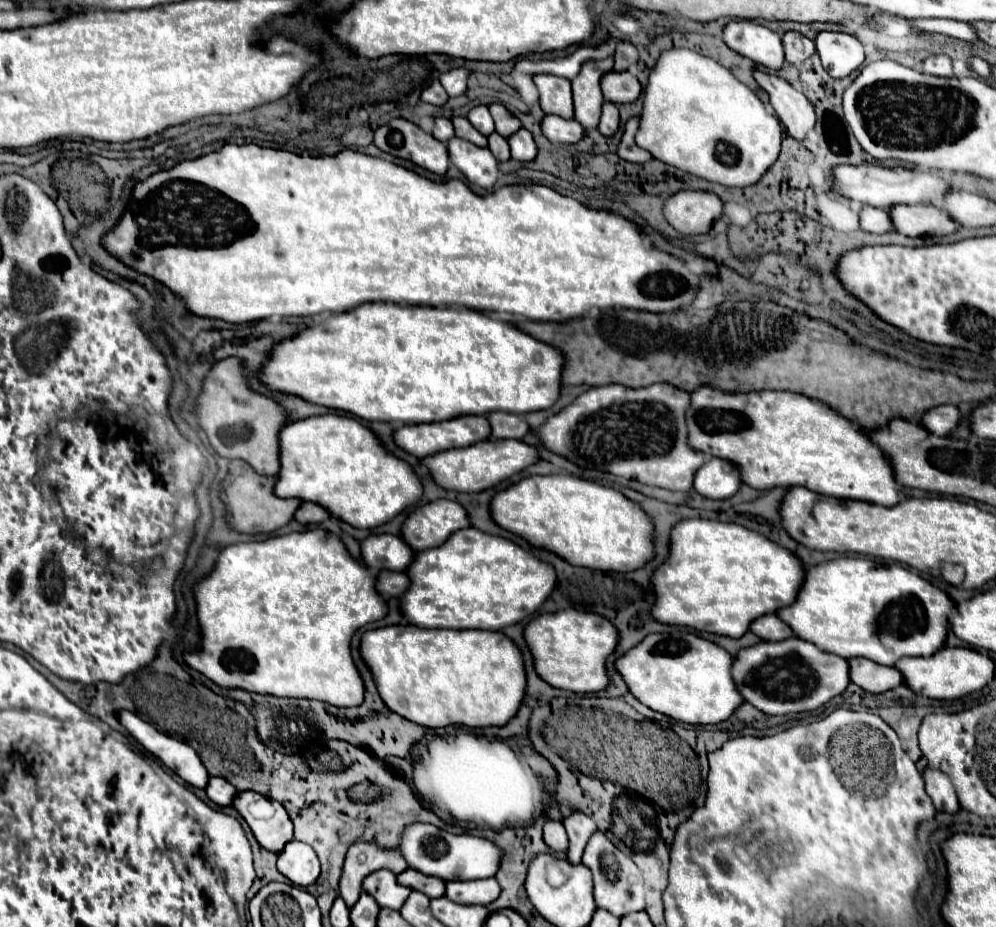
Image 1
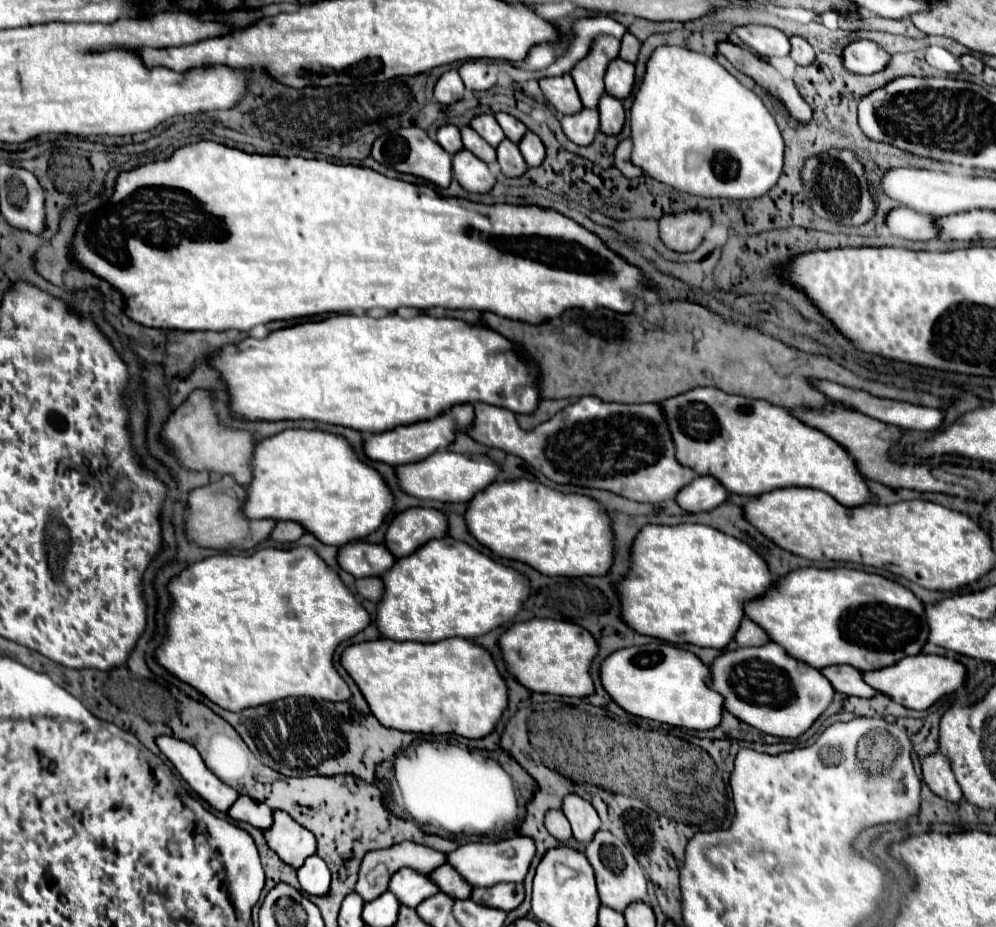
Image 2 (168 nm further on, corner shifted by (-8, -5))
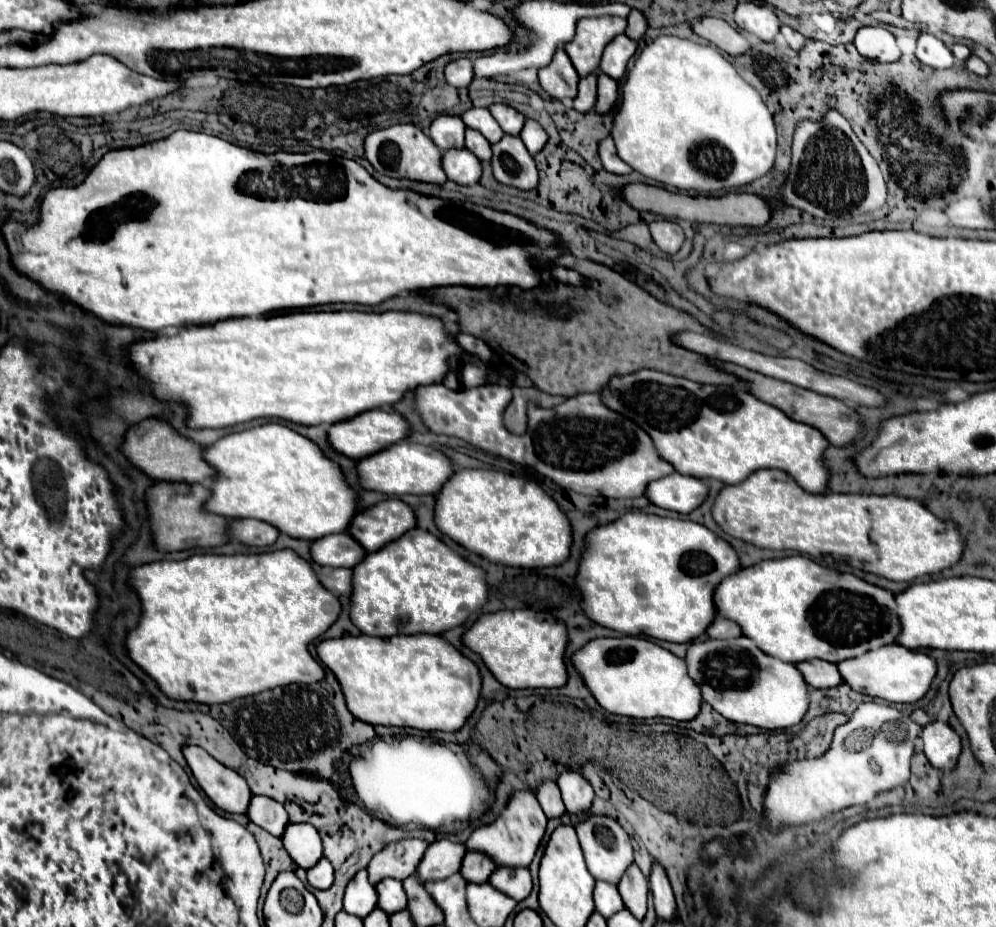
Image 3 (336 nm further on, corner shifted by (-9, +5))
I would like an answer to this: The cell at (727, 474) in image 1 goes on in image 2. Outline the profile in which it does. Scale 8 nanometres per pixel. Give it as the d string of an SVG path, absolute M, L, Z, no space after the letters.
M696 477L688 487L676 493L674 501L688 513L704 513L722 505L726 497L726 489L714 477Z

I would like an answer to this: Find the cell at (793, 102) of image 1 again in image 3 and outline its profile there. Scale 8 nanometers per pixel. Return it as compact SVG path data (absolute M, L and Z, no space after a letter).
M705 17L697 23L693 23L693 31L697 35L705 37L707 41L715 43L719 49L723 49L725 53L729 53L733 57L739 57L739 55L745 55L751 51L751 43L723 19Z

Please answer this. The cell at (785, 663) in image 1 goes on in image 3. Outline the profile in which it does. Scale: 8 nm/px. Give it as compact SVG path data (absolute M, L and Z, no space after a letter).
M737 637L737 639L725 639L725 641L717 641L717 639L707 639L707 641L699 641L693 643L687 651L687 669L689 675L701 685L701 693L703 699L723 717L737 721L737 723L747 723L747 725L755 725L755 727L763 727L763 729L787 729L793 727L797 723L801 723L801 719L805 717L807 709L809 709L809 685L803 677L803 673L793 665L793 663L785 663L785 661L777 661L777 657L763 653L757 643L749 637Z

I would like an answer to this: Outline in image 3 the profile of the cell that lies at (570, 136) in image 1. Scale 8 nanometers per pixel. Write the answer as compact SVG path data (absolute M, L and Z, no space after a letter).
M597 73L593 77L585 77L579 81L579 93L573 99L573 109L579 113L589 113L597 103Z

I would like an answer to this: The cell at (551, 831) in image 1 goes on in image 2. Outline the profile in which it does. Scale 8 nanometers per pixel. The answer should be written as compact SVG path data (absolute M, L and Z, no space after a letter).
M552 809L552 811L548 811L544 823L546 823L548 833L554 835L558 841L566 843L566 841L572 837L572 833L570 833L570 823L568 823L568 819L564 817L564 813L562 813L560 809Z

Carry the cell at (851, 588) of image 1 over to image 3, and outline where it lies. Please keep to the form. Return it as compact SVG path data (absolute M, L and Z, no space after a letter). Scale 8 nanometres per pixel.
M803 555L761 561L753 567L741 569L741 573L735 573L733 577L727 577L725 581L721 581L717 591L717 609L721 609L719 615L737 621L743 633L757 641L757 645L765 649L765 653L775 653L775 657L789 663L811 659L839 663L883 645L891 645L901 633L893 591L871 585L853 573L839 573L835 569L823 567Z

